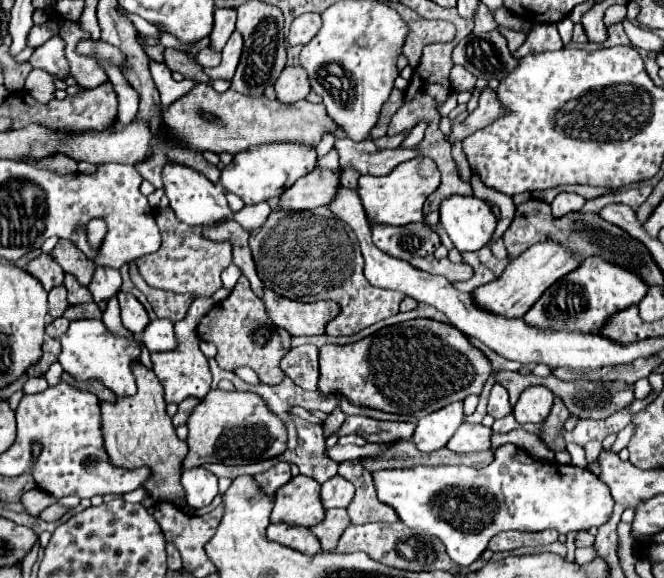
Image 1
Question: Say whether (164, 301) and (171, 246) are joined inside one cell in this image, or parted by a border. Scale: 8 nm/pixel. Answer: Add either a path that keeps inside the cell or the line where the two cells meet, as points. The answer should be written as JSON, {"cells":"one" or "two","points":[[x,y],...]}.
{"cells":"two","points":[[133,262],[136,264],[144,281],[150,287],[171,291],[176,294],[189,293],[195,297]]}

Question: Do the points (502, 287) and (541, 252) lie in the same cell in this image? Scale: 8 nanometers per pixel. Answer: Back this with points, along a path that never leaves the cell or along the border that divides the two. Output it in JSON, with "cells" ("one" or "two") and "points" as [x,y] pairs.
{"cells":"one","points":[[519,270]]}

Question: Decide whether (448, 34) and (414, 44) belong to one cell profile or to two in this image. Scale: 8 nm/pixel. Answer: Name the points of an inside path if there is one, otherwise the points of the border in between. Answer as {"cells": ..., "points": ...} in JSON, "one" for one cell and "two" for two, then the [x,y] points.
{"cells":"one","points":[[431,37]]}

